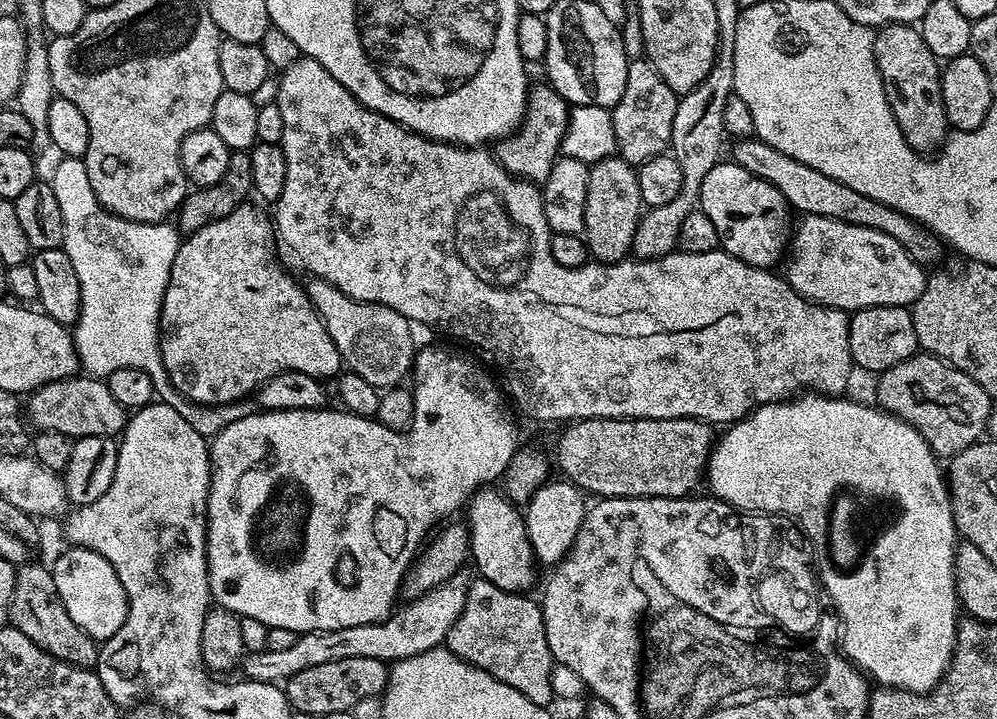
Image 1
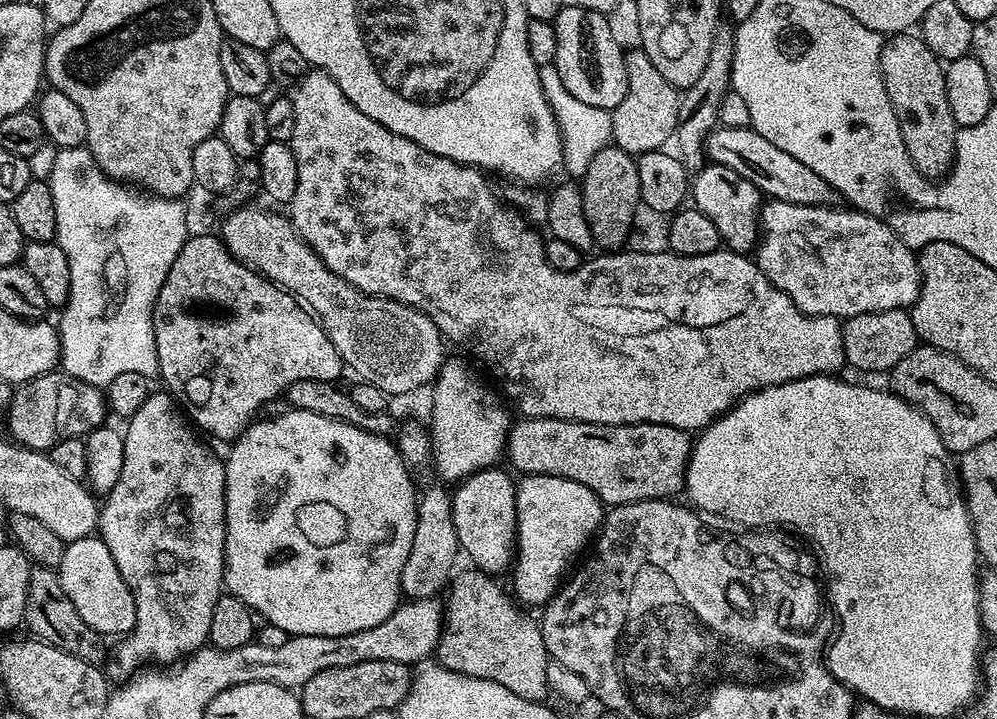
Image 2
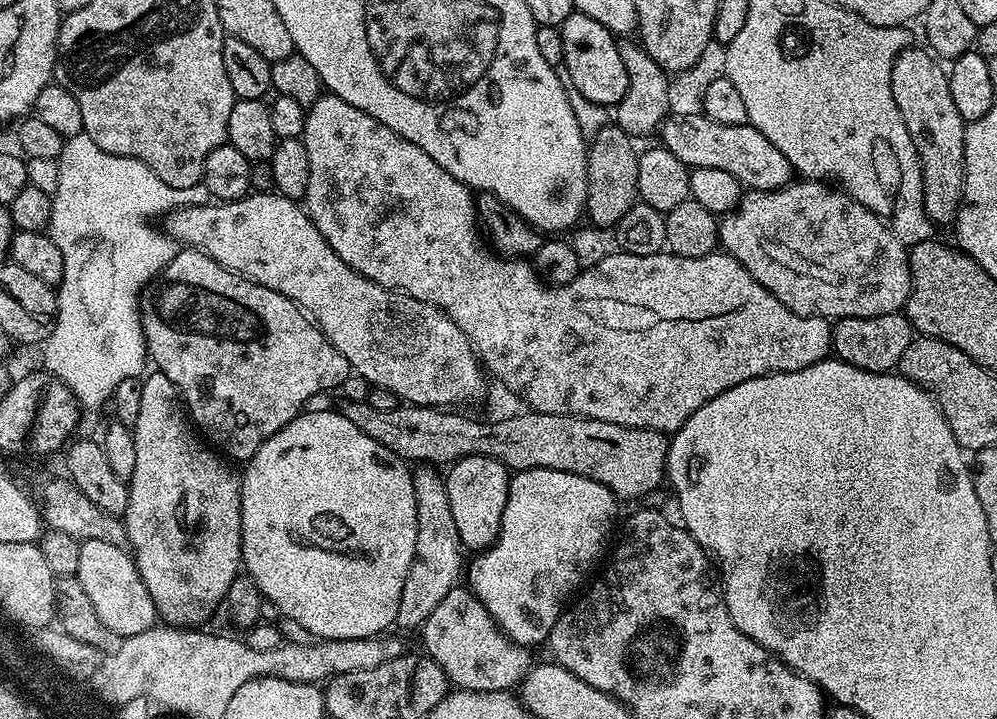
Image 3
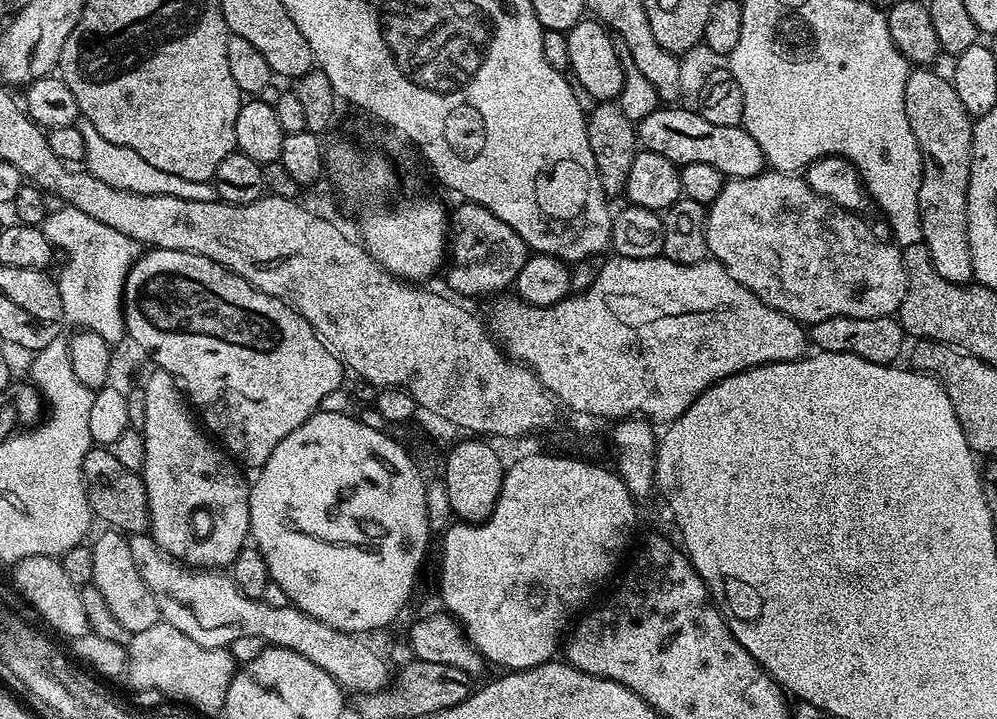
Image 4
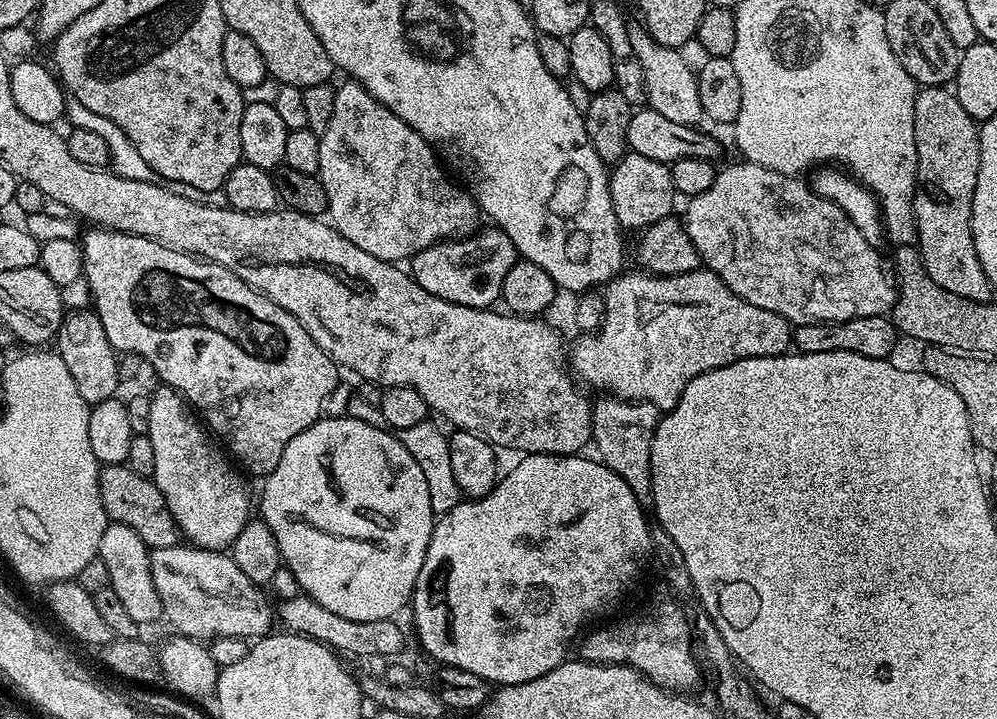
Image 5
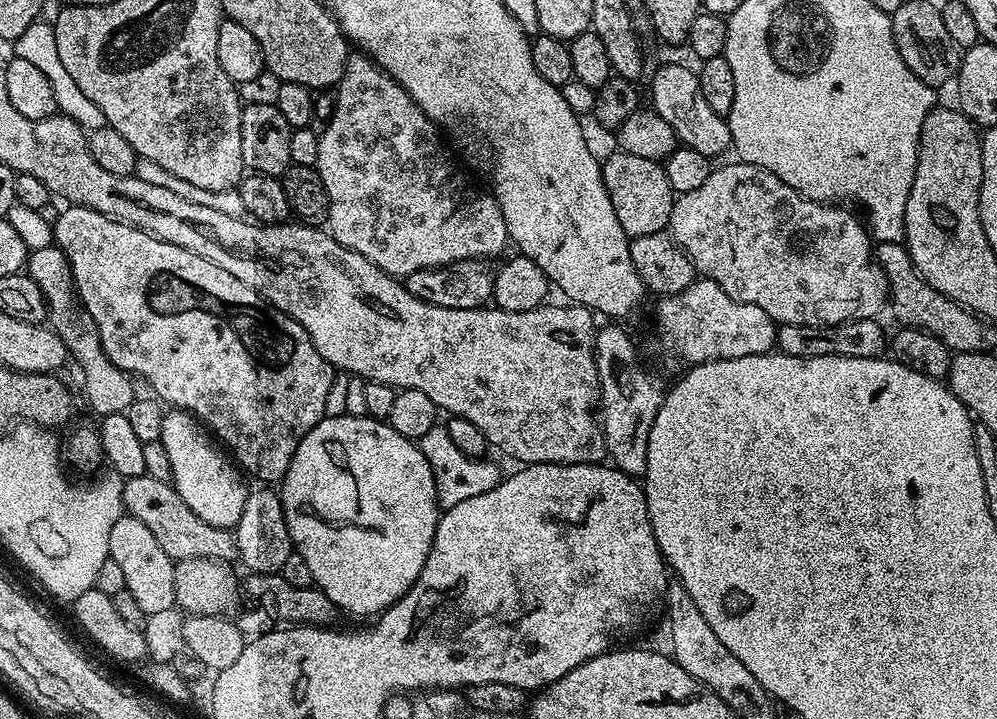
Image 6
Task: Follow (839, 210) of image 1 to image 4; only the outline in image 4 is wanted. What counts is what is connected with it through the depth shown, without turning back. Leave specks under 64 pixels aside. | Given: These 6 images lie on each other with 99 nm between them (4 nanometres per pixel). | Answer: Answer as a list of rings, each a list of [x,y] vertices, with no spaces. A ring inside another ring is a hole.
[[[661,106],[654,114],[646,114],[638,122],[638,140],[643,151],[662,154],[662,158],[670,158],[677,166],[690,162],[706,162],[706,166],[714,166],[726,178],[754,178],[765,171],[764,155],[750,138],[745,128],[734,126],[714,126],[700,116],[699,111],[688,108],[672,108],[676,106]]]

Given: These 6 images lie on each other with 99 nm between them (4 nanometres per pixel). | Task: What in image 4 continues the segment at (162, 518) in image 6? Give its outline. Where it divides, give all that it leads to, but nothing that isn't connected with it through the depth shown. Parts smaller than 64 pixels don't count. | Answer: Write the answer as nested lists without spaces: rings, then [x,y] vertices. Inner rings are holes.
[[[93,446],[82,462],[84,489],[92,507],[93,517],[109,529],[125,534],[144,534],[149,531],[148,499],[143,475],[126,470],[111,450],[104,446]]]

